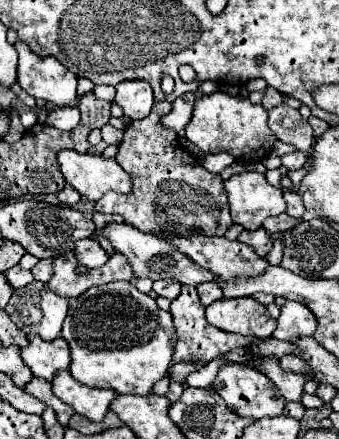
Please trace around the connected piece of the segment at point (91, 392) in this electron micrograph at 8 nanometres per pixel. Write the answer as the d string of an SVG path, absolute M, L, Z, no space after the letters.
M60 371L56 379L52 381L52 391L58 399L74 407L76 413L92 419L92 421L102 421L104 415L110 409L112 399L118 395L116 391L108 389L92 389L76 379L72 379L70 371Z

